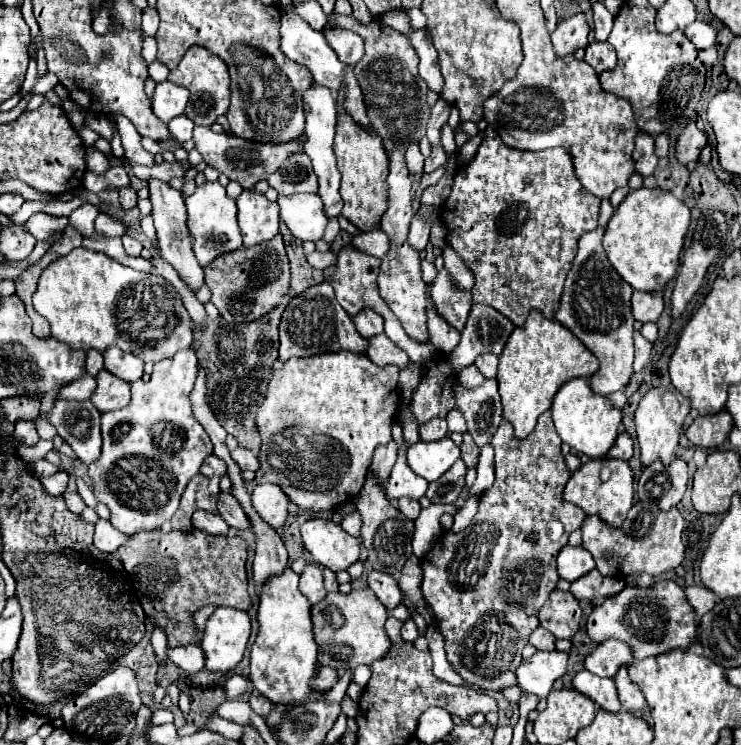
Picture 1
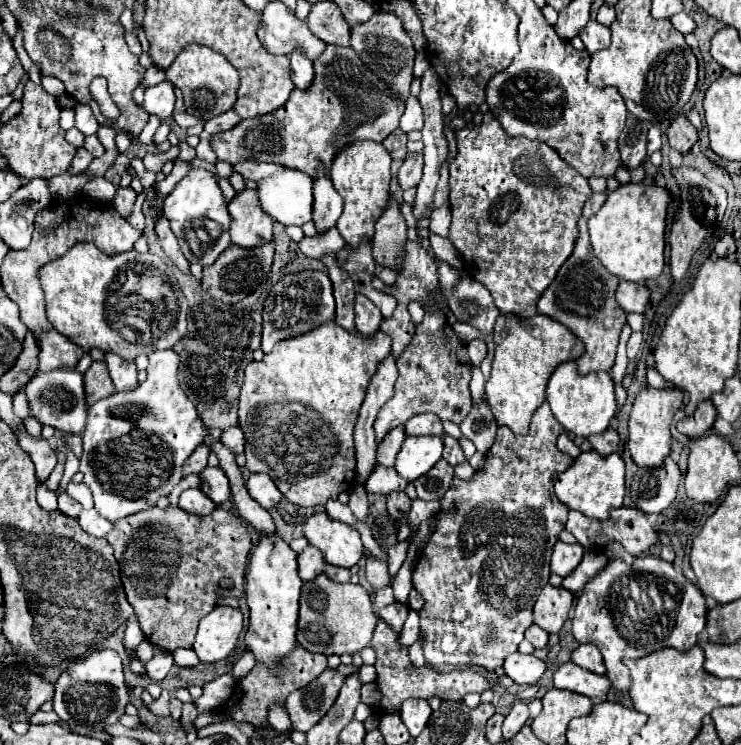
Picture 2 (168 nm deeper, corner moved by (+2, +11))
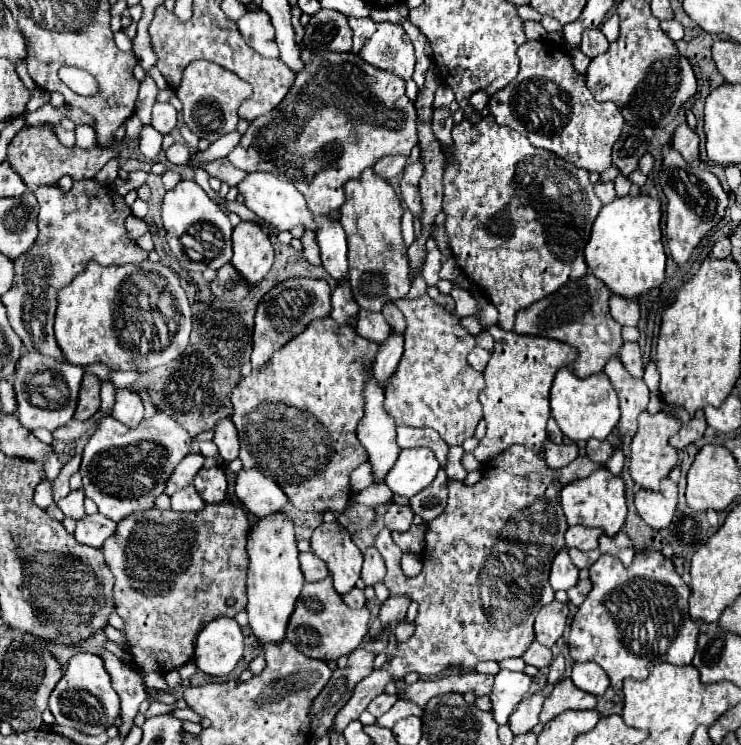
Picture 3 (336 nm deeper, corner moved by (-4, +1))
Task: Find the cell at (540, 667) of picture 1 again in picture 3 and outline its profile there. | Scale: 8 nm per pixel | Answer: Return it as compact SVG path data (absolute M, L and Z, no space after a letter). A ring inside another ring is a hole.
M500 670L494 678L494 690L492 690L492 714L494 720L502 726L508 722L508 716L516 708L516 704L522 700L522 696L528 694L534 678L530 678L526 672L510 672Z

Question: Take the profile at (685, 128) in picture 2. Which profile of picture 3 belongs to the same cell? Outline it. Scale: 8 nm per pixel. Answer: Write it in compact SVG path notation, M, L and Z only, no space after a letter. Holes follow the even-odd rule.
M680 124L672 136L672 148L682 154L686 162L694 162L698 158L698 144L700 138L694 130L690 130L686 124Z

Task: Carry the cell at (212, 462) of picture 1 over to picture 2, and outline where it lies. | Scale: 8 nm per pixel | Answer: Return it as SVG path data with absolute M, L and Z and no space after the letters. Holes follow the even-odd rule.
M200 444L196 448L196 452L192 452L192 456L188 456L188 460L184 462L184 476L188 474L200 474L206 466L208 466L208 446L206 444Z

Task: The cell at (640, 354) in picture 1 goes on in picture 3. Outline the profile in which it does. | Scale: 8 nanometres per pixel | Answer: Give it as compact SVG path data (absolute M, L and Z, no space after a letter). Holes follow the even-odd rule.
M626 342L626 344L622 346L620 360L622 360L624 368L626 368L634 378L642 378L642 374L644 374L644 364L642 364L640 346L638 346L636 342Z

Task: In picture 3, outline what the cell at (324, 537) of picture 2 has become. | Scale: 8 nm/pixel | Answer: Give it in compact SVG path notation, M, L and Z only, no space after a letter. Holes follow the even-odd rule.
M320 524L312 534L312 552L322 558L334 578L338 594L346 594L356 586L362 570L362 552L352 542L350 532L340 524Z

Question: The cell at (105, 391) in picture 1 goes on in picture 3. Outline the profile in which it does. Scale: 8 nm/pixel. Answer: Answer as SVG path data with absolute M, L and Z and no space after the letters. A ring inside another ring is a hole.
M84 374L74 418L88 420L98 412L98 408L100 408L100 378L94 374Z

